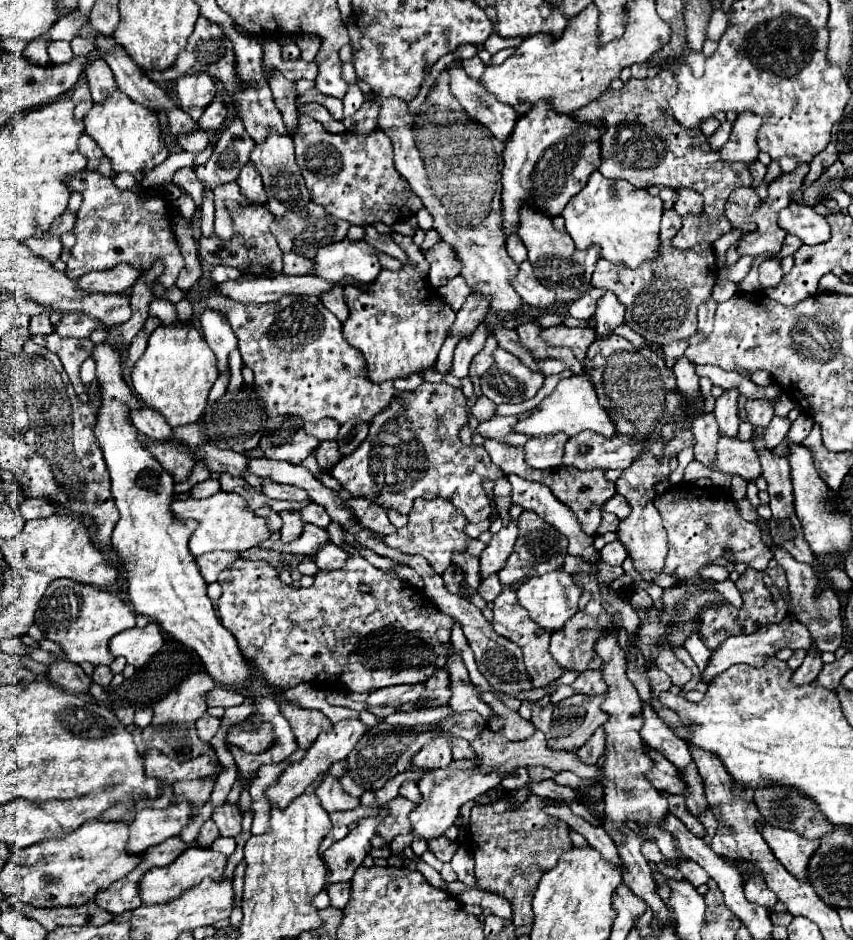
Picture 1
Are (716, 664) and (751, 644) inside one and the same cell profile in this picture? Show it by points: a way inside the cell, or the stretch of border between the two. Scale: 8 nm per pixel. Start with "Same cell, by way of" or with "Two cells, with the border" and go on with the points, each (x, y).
Same cell, by way of (735, 653)

